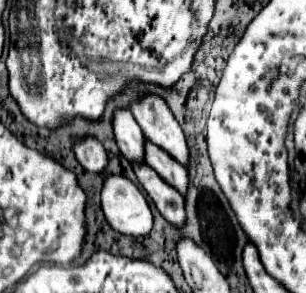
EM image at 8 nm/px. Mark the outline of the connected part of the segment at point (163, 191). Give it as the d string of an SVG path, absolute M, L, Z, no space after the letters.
M132 165L132 167L134 167L138 181L142 183L146 193L154 201L156 209L160 211L160 215L176 229L182 229L186 225L184 197L180 197L180 193L176 193L176 189L166 185L166 181L160 181L158 173L152 167L148 167L148 165Z

